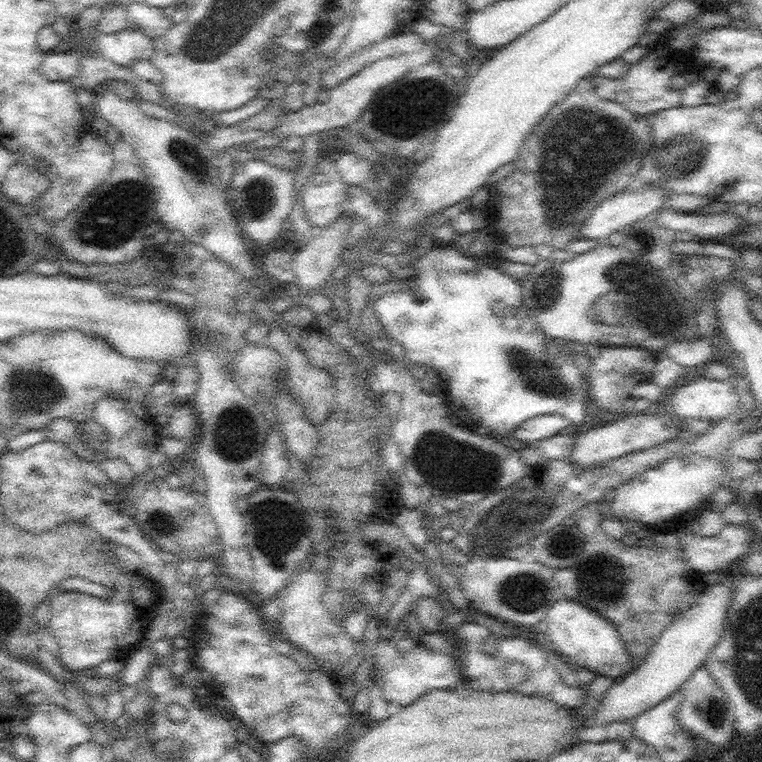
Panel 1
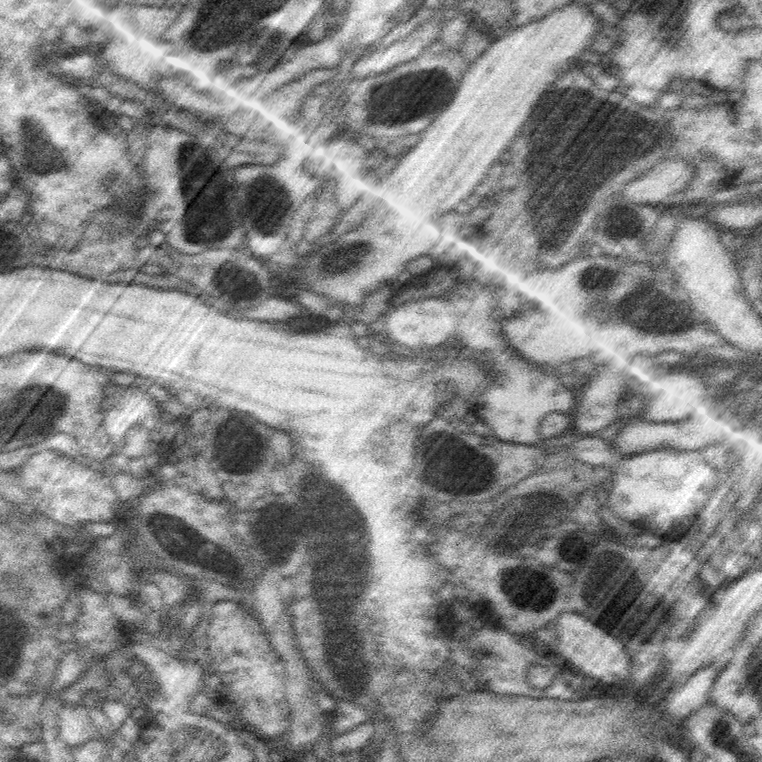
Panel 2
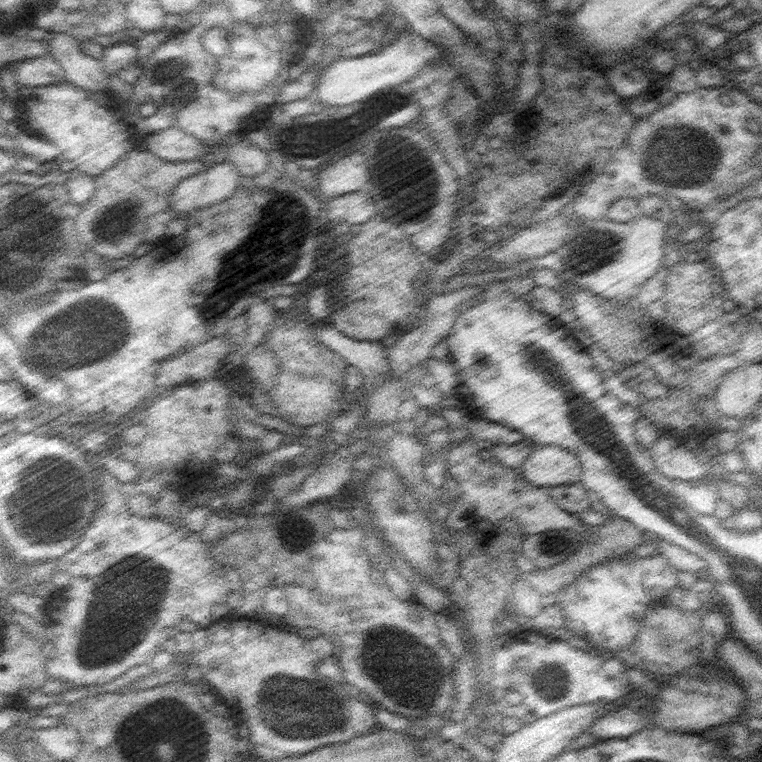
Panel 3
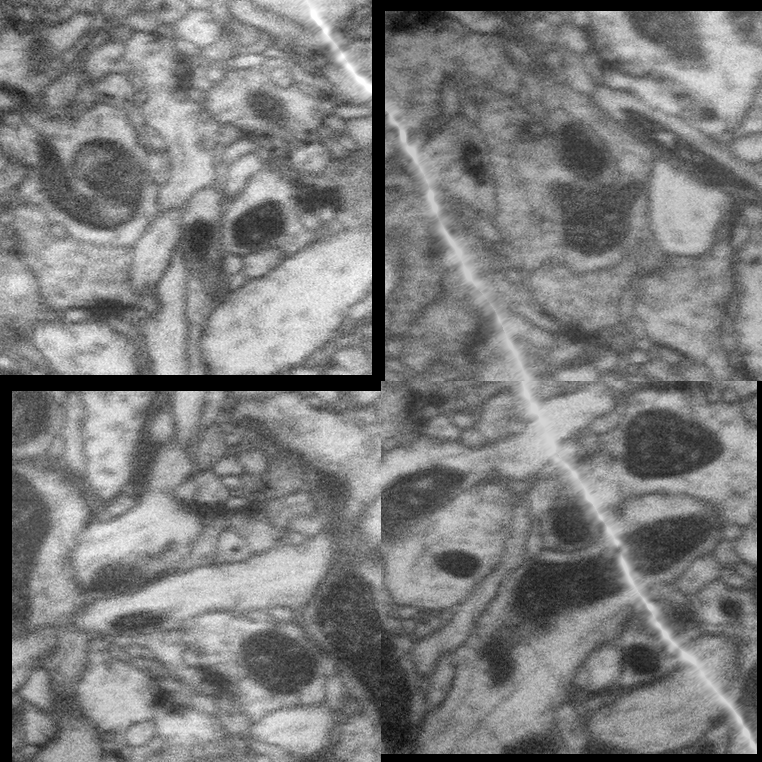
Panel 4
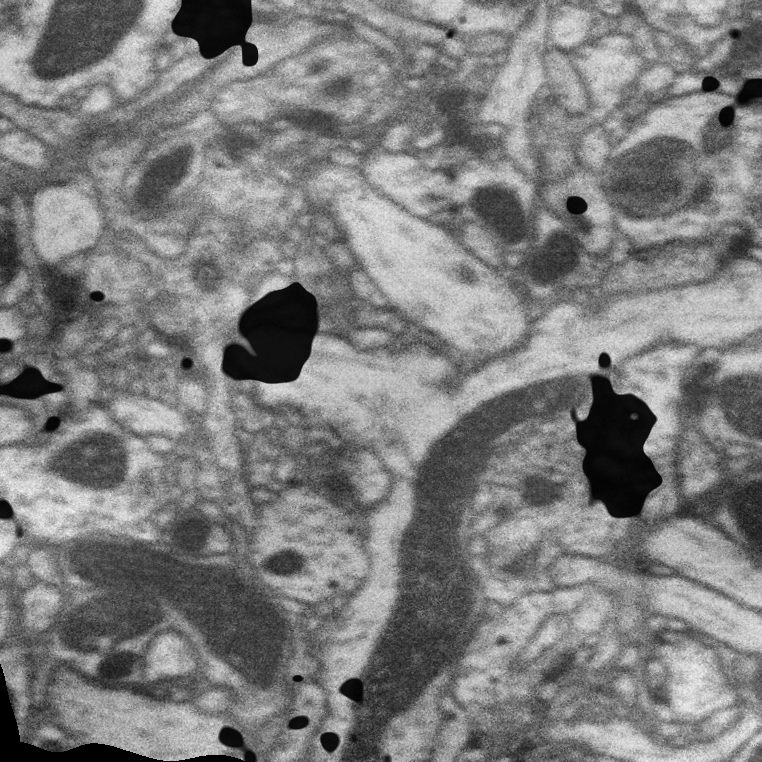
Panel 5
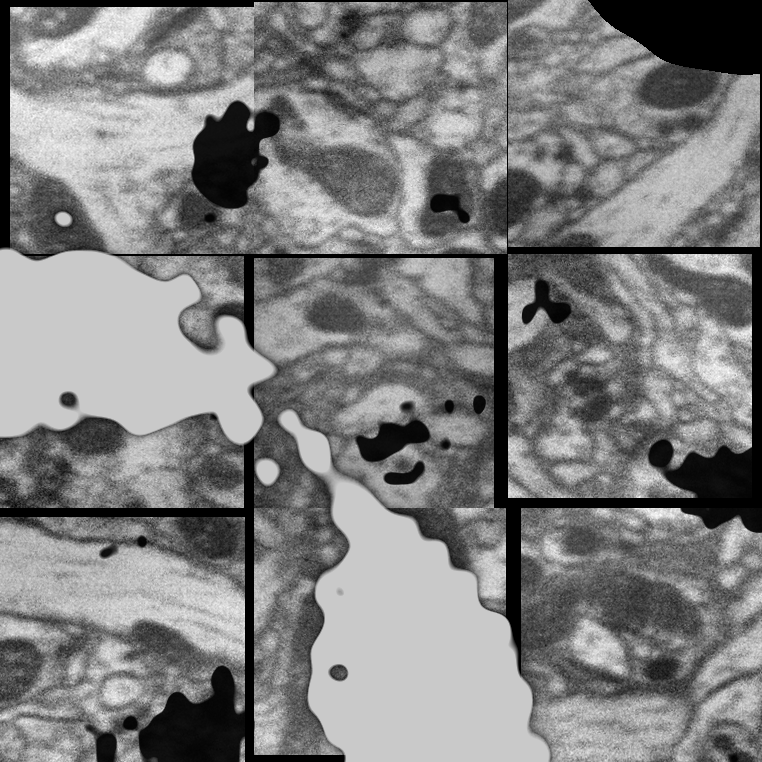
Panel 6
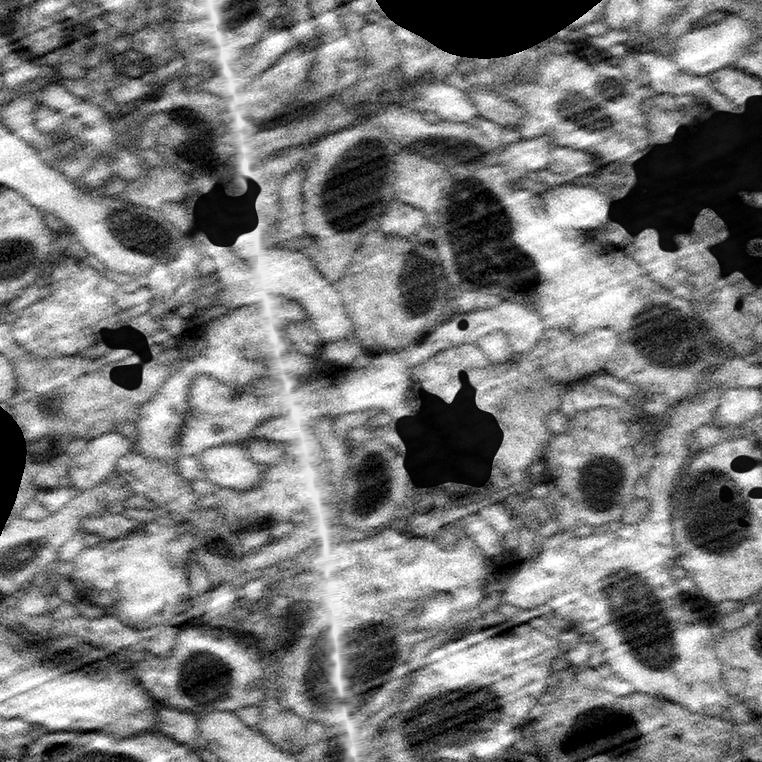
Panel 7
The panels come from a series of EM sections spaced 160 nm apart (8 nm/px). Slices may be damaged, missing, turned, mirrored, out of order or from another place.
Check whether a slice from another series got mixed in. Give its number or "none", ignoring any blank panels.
none

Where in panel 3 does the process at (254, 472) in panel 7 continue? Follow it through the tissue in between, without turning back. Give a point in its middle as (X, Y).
(549, 467)

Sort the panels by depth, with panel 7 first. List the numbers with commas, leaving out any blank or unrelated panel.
7, 3, 1, 2, 6, 5, 4

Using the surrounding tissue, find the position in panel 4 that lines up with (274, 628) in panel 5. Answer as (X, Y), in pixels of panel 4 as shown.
(486, 627)

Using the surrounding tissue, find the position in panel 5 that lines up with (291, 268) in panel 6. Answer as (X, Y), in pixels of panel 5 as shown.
(201, 265)

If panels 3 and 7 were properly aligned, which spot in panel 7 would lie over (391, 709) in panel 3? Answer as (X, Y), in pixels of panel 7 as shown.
(370, 717)

